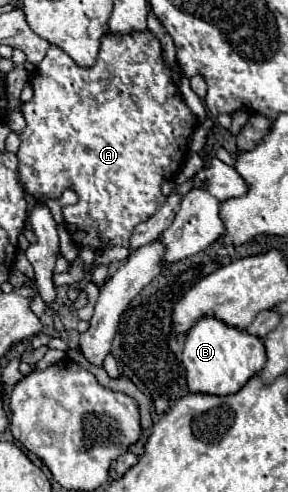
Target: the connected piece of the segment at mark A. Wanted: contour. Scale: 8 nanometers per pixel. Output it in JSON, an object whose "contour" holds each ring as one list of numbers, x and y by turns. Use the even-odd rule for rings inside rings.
{"contour":[[149,30,129,36,105,34,93,68,79,68,61,48,51,46,33,74,33,90,33,98,23,106,27,128,19,134,21,186,37,200,41,194,61,198,67,188,77,192,79,202,63,206,65,226,77,246,91,246,93,250,127,246,133,228,165,204,167,198,161,194,163,174,171,170,173,176,181,168,187,158,187,140,197,128,197,118,185,106,171,80,171,70,163,64,157,38]]}

